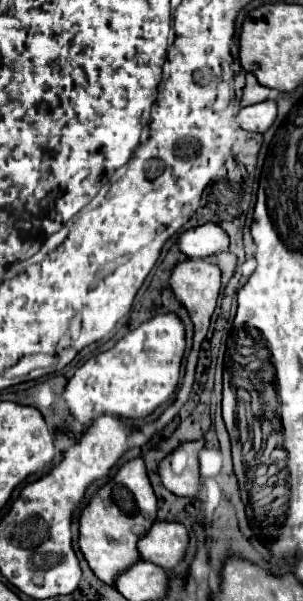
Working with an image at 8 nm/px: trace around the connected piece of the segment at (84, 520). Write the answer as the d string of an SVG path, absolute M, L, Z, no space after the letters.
M143 459L127 461L115 477L99 489L99 493L81 511L79 519L79 547L91 567L91 571L107 585L115 585L119 575L135 565L141 555L137 543L157 517L157 497L147 477Z

